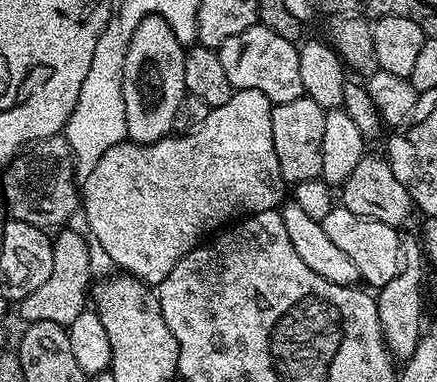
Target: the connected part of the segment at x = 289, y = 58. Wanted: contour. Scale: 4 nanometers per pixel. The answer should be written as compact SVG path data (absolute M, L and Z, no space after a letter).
M255 25L236 37L228 37L222 46L217 48L220 61L228 73L228 81L239 91L256 89L268 97L271 104L284 101L296 101L303 98L300 81L300 57L298 47L284 41L284 37L272 33L272 29Z

